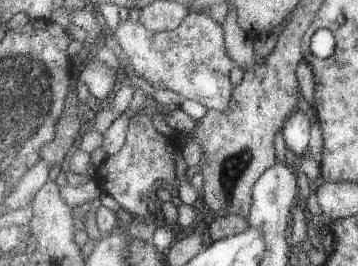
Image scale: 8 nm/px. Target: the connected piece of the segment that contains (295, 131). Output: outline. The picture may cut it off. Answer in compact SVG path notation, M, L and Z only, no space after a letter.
M299 110L293 112L284 126L283 138L287 154L291 160L300 159L308 154L309 138L311 138L311 120L307 114Z

